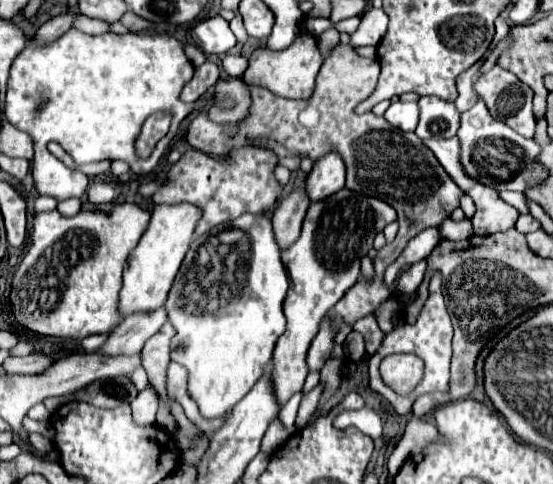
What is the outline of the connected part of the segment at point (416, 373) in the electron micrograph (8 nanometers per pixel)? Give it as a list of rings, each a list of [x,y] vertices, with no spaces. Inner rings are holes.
[[[413,354],[387,356],[379,366],[383,382],[399,396],[407,396],[423,376],[423,360]]]

